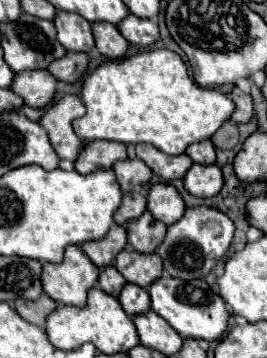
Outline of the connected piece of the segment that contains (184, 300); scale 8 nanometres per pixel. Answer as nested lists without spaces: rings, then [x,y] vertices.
[[[161,276],[161,280],[149,286],[149,296],[151,296],[151,310],[155,310],[161,318],[165,318],[181,334],[181,338],[213,342],[227,332],[229,310],[225,306],[225,300],[221,300],[221,296],[213,292],[205,280],[185,282],[171,276]]]

